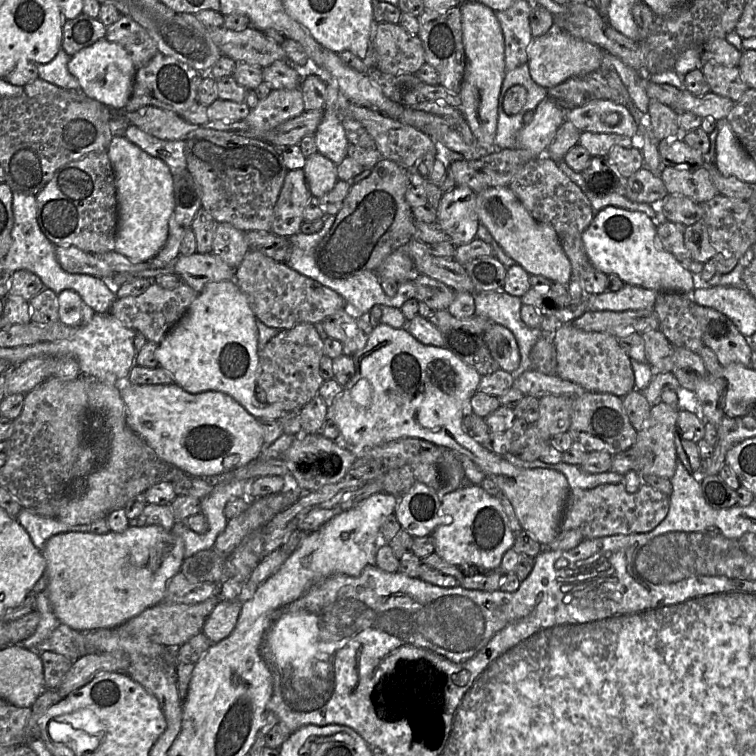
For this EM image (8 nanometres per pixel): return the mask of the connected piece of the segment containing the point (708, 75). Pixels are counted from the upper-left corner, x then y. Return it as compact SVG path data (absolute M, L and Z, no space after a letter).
M714 62L704 63L701 72L707 80L711 92L738 101L748 89L738 66L729 67Z

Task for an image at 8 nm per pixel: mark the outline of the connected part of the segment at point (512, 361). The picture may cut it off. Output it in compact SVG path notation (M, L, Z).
M492 323L484 332L483 339L500 369L515 373L520 365L520 353L512 332L500 324Z

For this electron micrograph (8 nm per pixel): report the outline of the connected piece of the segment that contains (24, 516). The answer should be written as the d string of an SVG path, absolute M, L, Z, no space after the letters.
M26 509L19 512L17 520L40 551L43 551L48 539L54 535L66 532L88 532L89 530L88 524L68 525L56 518L42 517Z

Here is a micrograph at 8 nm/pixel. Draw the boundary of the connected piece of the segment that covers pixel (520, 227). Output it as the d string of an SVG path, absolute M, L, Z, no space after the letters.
M488 187L477 194L476 209L479 221L517 264L529 274L542 275L567 285L572 267L558 235L549 223L536 221L508 187Z

